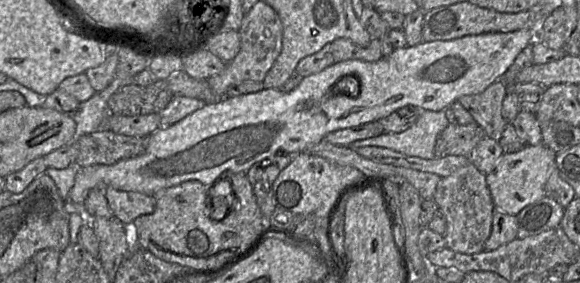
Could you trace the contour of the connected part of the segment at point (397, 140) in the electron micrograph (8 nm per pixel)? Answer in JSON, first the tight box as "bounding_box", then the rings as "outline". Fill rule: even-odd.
{"bounding_box":[348,110,448,159],"outline":[[[422,110],[417,121],[399,133],[382,133],[351,143],[348,147],[377,146],[399,151],[409,156],[434,159],[435,144],[440,133],[448,126],[445,110]]]}

